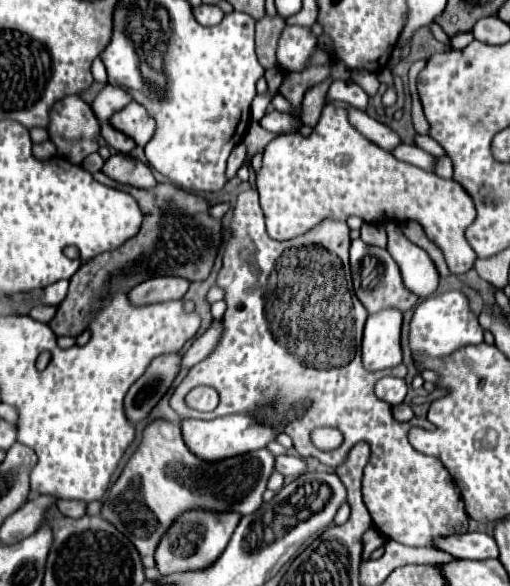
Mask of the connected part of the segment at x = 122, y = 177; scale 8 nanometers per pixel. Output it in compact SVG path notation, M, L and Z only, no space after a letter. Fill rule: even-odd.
M112 154L106 162L102 172L106 176L110 176L112 180L120 182L120 184L130 184L134 188L150 188L156 186L156 180L152 176L152 170L140 162L134 160L126 154Z

